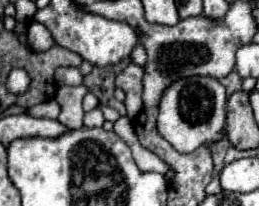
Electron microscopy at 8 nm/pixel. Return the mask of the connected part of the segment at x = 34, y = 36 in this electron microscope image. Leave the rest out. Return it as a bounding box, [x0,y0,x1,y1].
[28,20,54,52]

